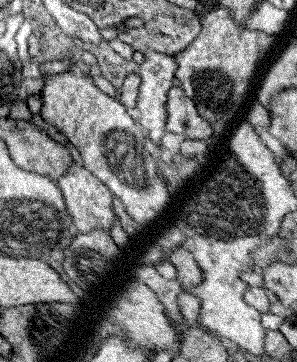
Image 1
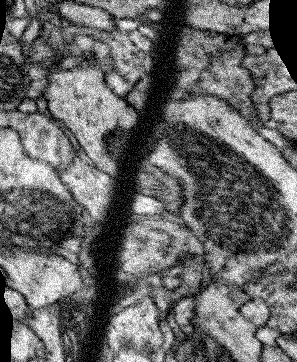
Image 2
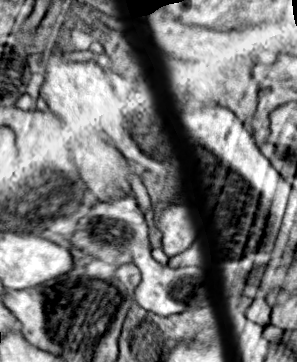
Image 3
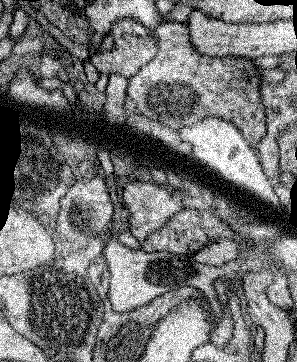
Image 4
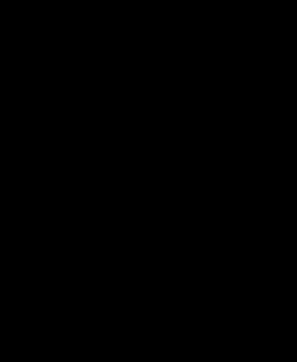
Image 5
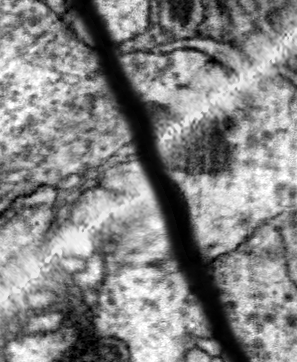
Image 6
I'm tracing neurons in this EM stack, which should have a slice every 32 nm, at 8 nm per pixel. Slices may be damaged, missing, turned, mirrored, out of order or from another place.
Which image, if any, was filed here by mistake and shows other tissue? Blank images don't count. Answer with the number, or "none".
6

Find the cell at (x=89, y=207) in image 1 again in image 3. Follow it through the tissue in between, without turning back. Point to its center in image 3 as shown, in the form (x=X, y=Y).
(x=107, y=171)

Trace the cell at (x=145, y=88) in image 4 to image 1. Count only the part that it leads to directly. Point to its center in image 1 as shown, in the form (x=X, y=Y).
(x=228, y=73)

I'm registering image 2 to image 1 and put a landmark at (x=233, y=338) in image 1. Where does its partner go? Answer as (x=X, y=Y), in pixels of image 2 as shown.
(x=219, y=343)

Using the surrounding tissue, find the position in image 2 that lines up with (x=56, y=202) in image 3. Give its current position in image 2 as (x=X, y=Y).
(x=53, y=220)

